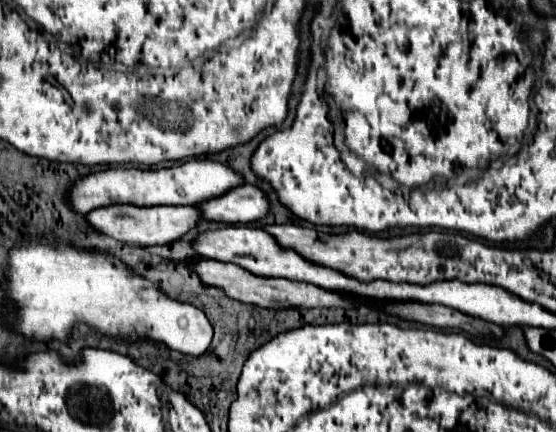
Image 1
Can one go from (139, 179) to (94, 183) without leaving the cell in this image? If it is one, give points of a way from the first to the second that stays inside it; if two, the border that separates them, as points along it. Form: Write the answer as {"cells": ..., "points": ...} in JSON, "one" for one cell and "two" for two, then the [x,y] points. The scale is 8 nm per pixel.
{"cells":"one","points":[[115,181]]}

